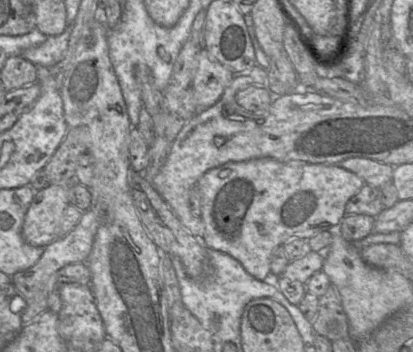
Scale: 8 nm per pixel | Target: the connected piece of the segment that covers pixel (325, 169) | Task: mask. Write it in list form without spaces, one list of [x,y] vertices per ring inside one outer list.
[[[272,158],[228,162],[208,170],[197,182],[201,193],[200,217],[205,227],[201,241],[206,248],[235,258],[254,278],[277,287],[278,277],[273,276],[270,269],[273,250],[294,238],[307,241],[324,230],[333,233],[346,215],[346,203],[364,184],[359,176],[336,164],[280,162]]]

